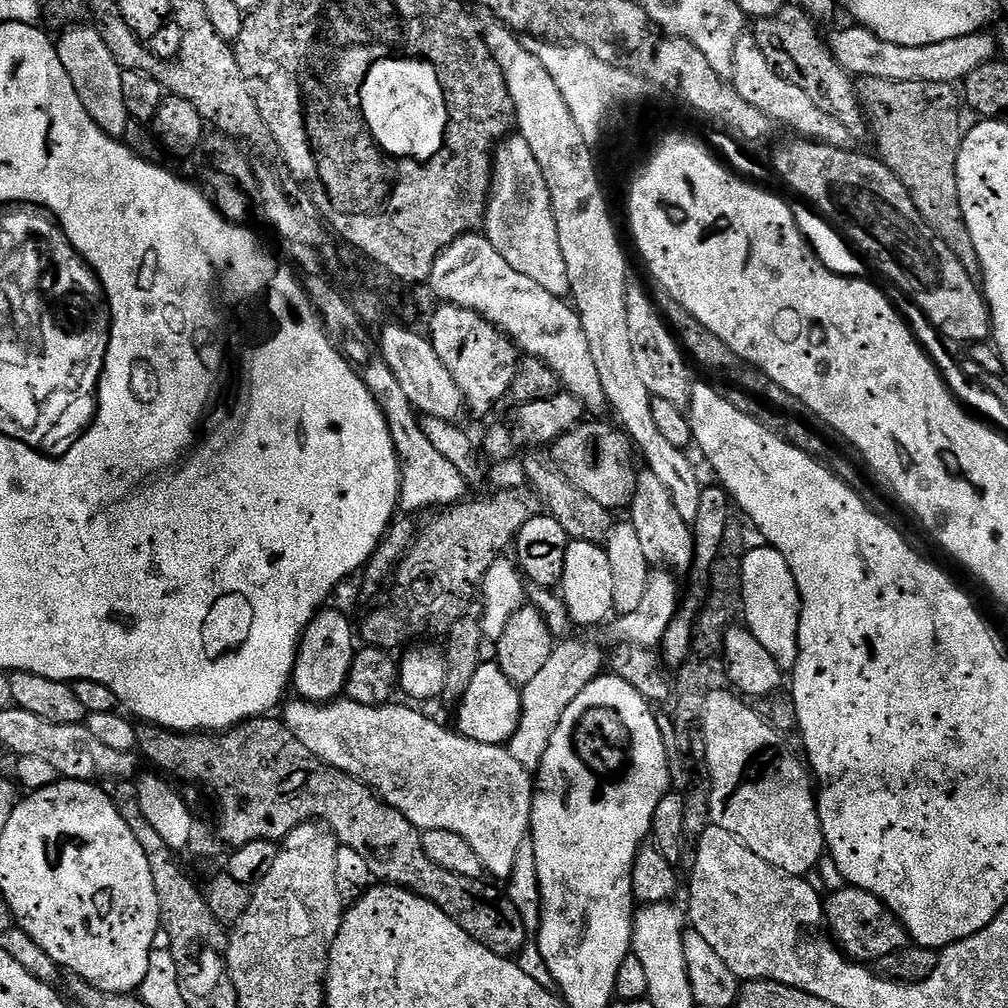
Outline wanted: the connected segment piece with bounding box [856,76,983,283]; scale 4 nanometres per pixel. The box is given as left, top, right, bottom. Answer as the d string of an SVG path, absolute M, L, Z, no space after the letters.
M861 76L856 84L856 94L860 97L860 107L864 110L870 136L872 132L873 138L876 139L875 151L879 159L883 160L886 167L899 178L902 186L906 186L910 198L914 198L914 206L918 206L918 214L922 214L927 225L962 262L966 274L970 275L972 281L981 283L983 272L978 250L975 250L974 242L971 241L962 214L962 202L958 198L958 154L965 133L965 129L960 128L961 93L953 85L942 82L890 82L886 78Z

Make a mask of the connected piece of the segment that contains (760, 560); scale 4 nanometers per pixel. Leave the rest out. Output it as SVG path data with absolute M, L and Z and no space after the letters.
M770 547L751 549L742 562L744 606L742 620L754 638L770 653L770 658L785 670L796 667L798 630L800 629L800 595L792 567L778 550Z

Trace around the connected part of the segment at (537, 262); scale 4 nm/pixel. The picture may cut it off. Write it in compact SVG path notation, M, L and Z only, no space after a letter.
M519 134L507 137L495 149L494 175L488 198L488 214L484 217L488 241L526 278L534 278L538 286L546 286L550 294L564 298L569 295L566 258L562 258L562 246L558 238L558 226L550 202L550 190L534 150Z

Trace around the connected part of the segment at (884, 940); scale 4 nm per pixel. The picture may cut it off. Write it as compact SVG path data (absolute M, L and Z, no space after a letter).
M843 887L832 897L824 900L824 915L826 928L832 931L831 939L838 942L840 951L848 959L857 962L875 962L886 958L886 954L894 954L909 947L908 931L879 898L861 888Z

